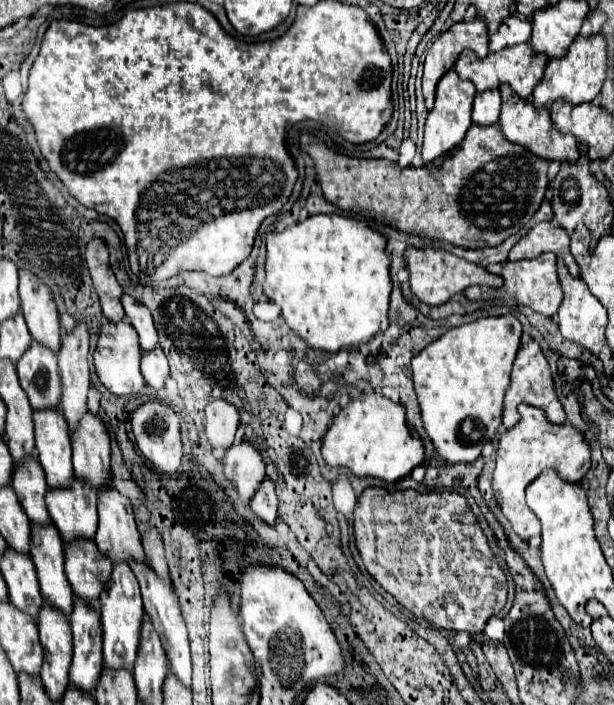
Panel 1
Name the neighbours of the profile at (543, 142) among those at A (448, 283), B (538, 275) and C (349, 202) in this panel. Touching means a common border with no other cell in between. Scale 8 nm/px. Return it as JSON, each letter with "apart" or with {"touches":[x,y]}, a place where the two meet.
{"A":"apart","B":"apart","C":{"touches":[520,144]}}

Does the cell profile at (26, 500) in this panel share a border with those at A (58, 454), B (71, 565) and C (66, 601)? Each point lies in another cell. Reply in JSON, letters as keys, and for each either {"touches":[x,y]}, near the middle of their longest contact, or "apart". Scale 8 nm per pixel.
{"A":{"touches":[43,470]},"B":"apart","C":{"touches":[39,523]}}

